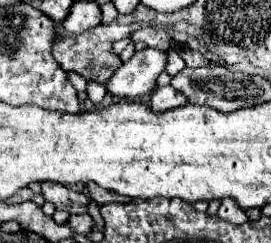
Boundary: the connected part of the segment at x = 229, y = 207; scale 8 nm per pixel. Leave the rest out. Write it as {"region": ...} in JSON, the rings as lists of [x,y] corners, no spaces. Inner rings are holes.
{"region":[[[224,198],[222,200],[218,216],[224,218],[226,222],[232,222],[232,224],[244,224],[244,222],[248,222],[246,212],[238,206],[238,202],[234,202],[234,198]]]}

